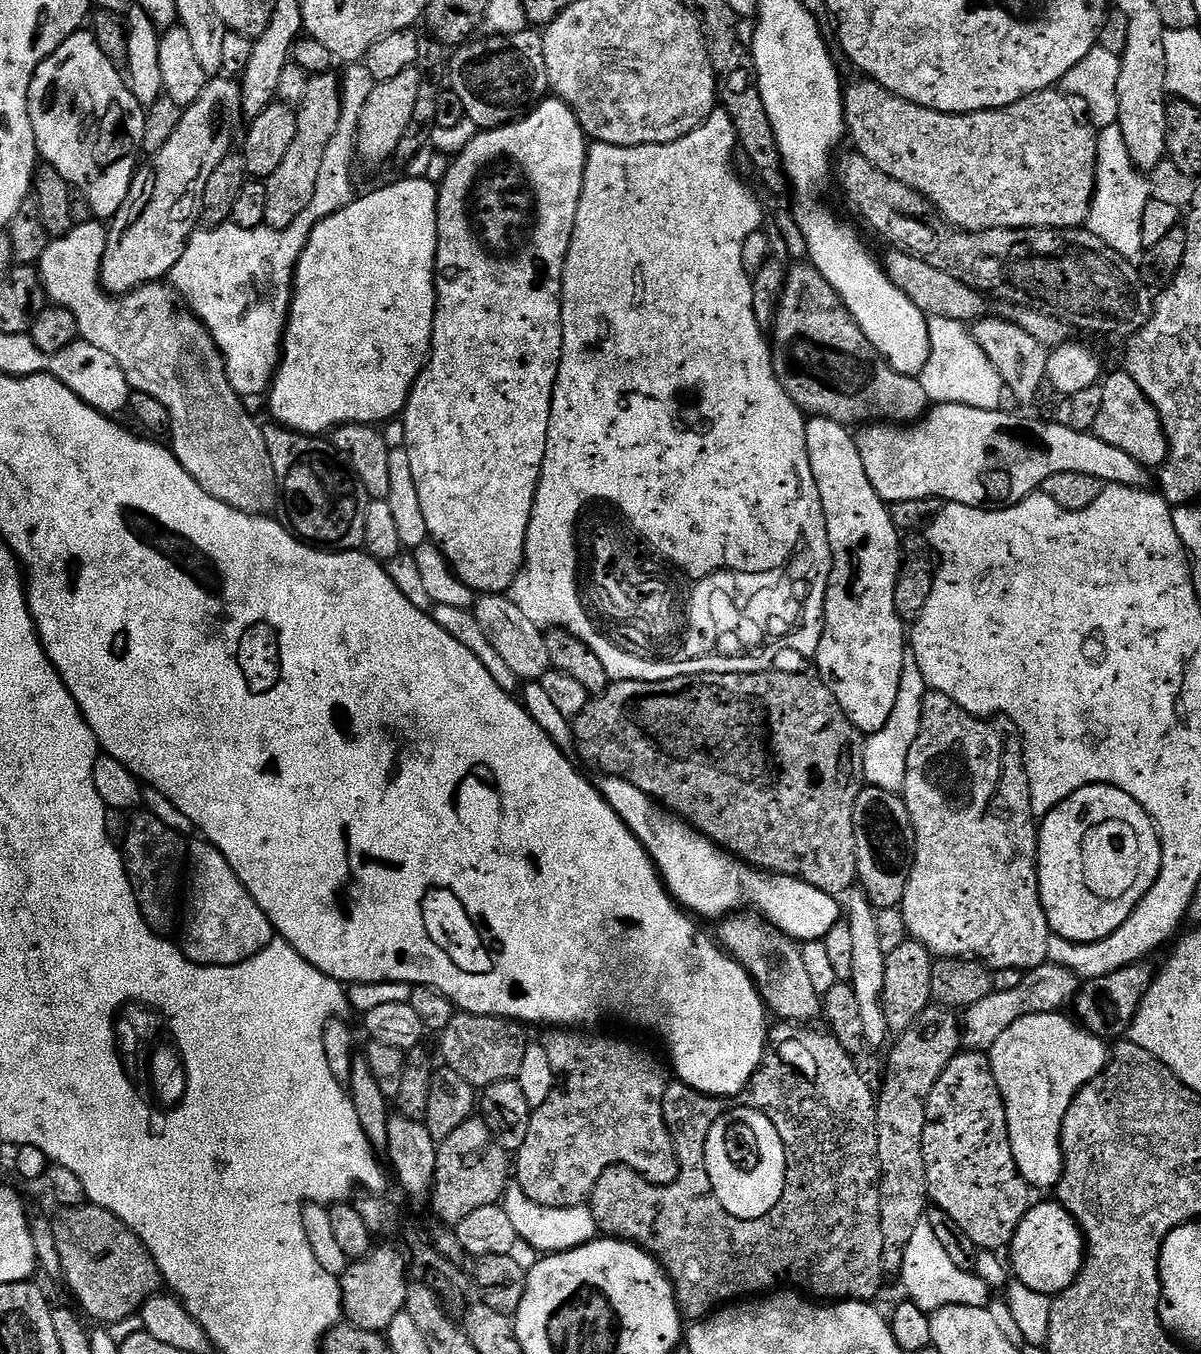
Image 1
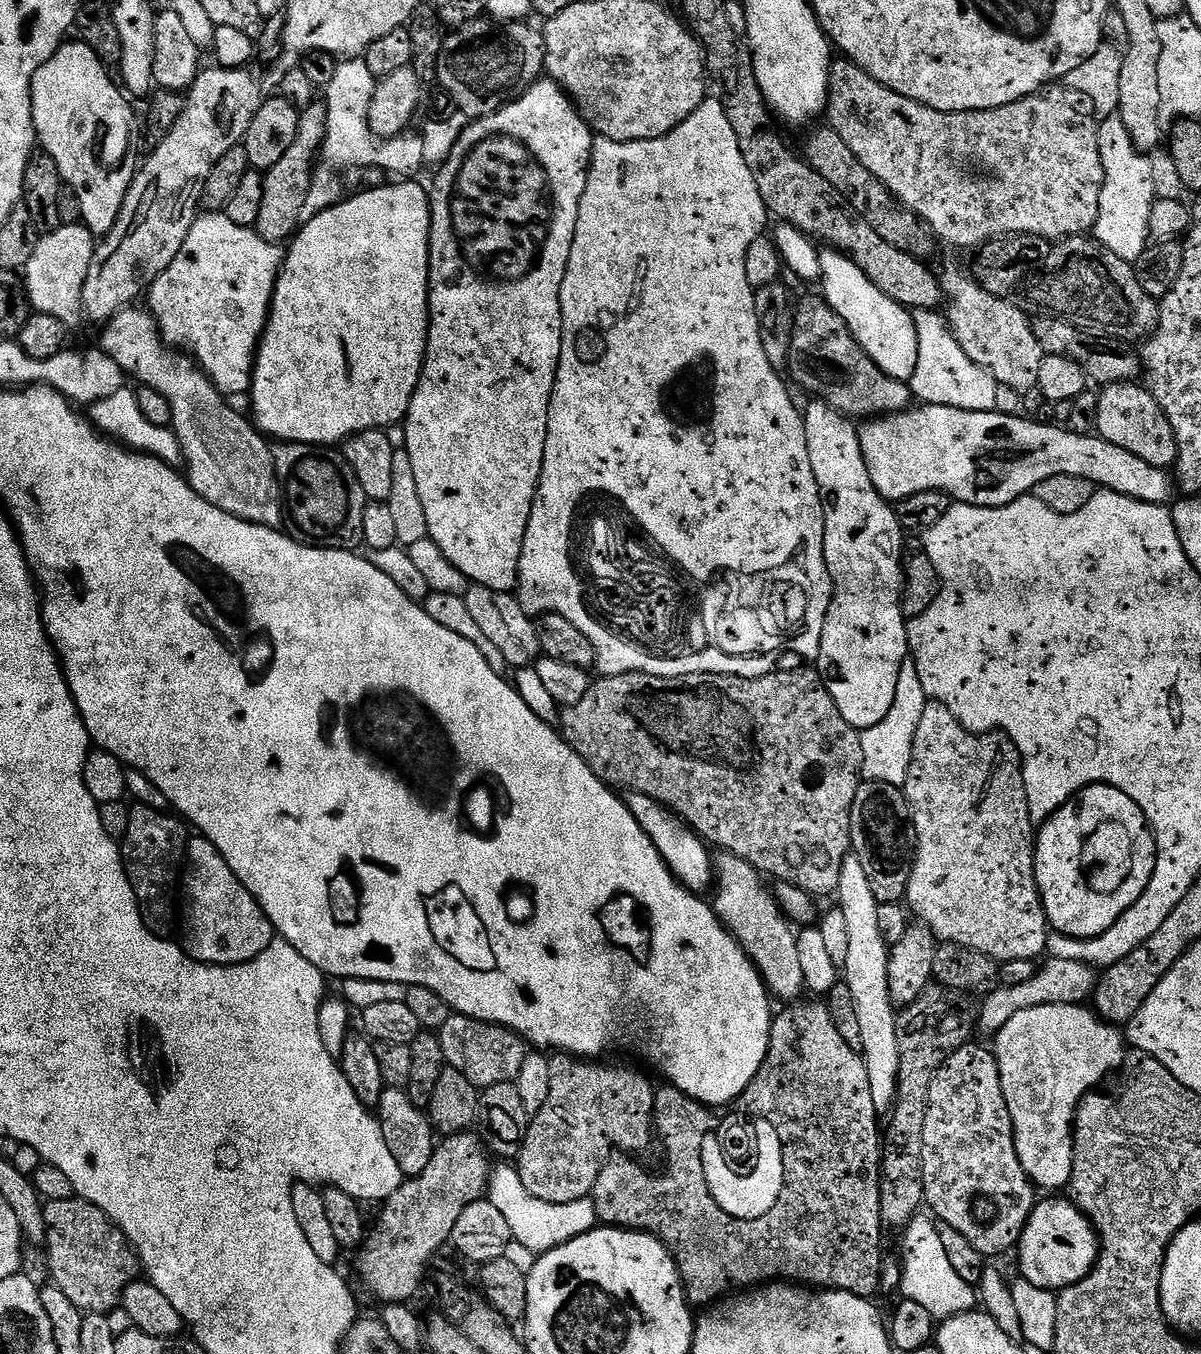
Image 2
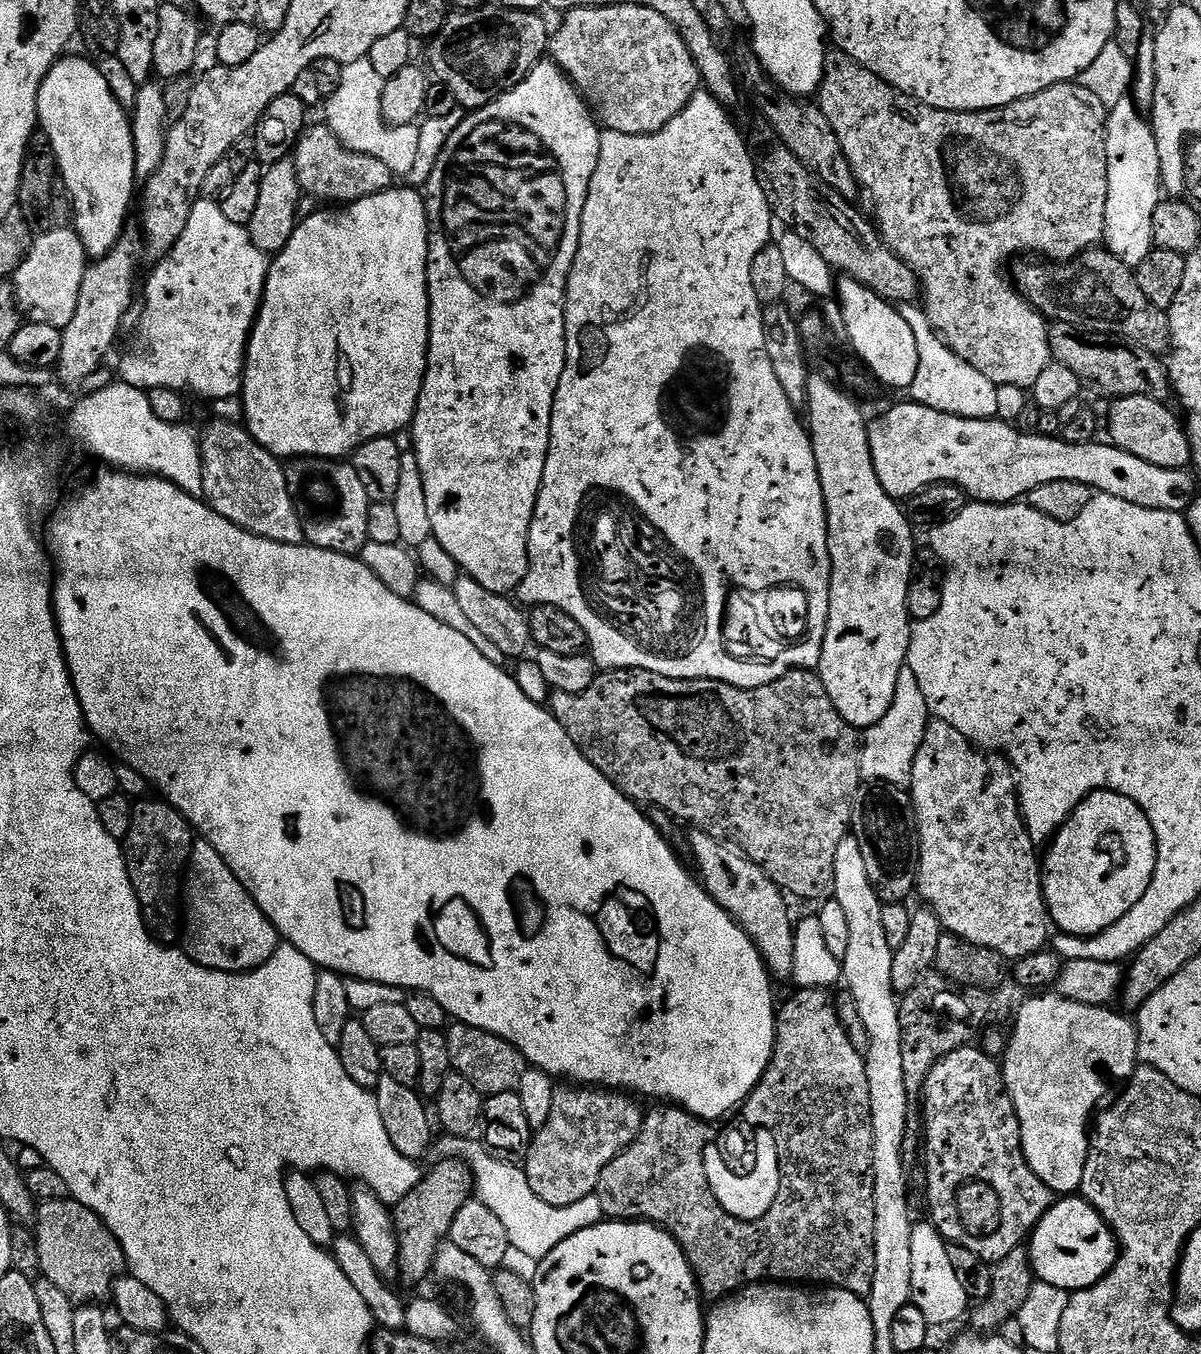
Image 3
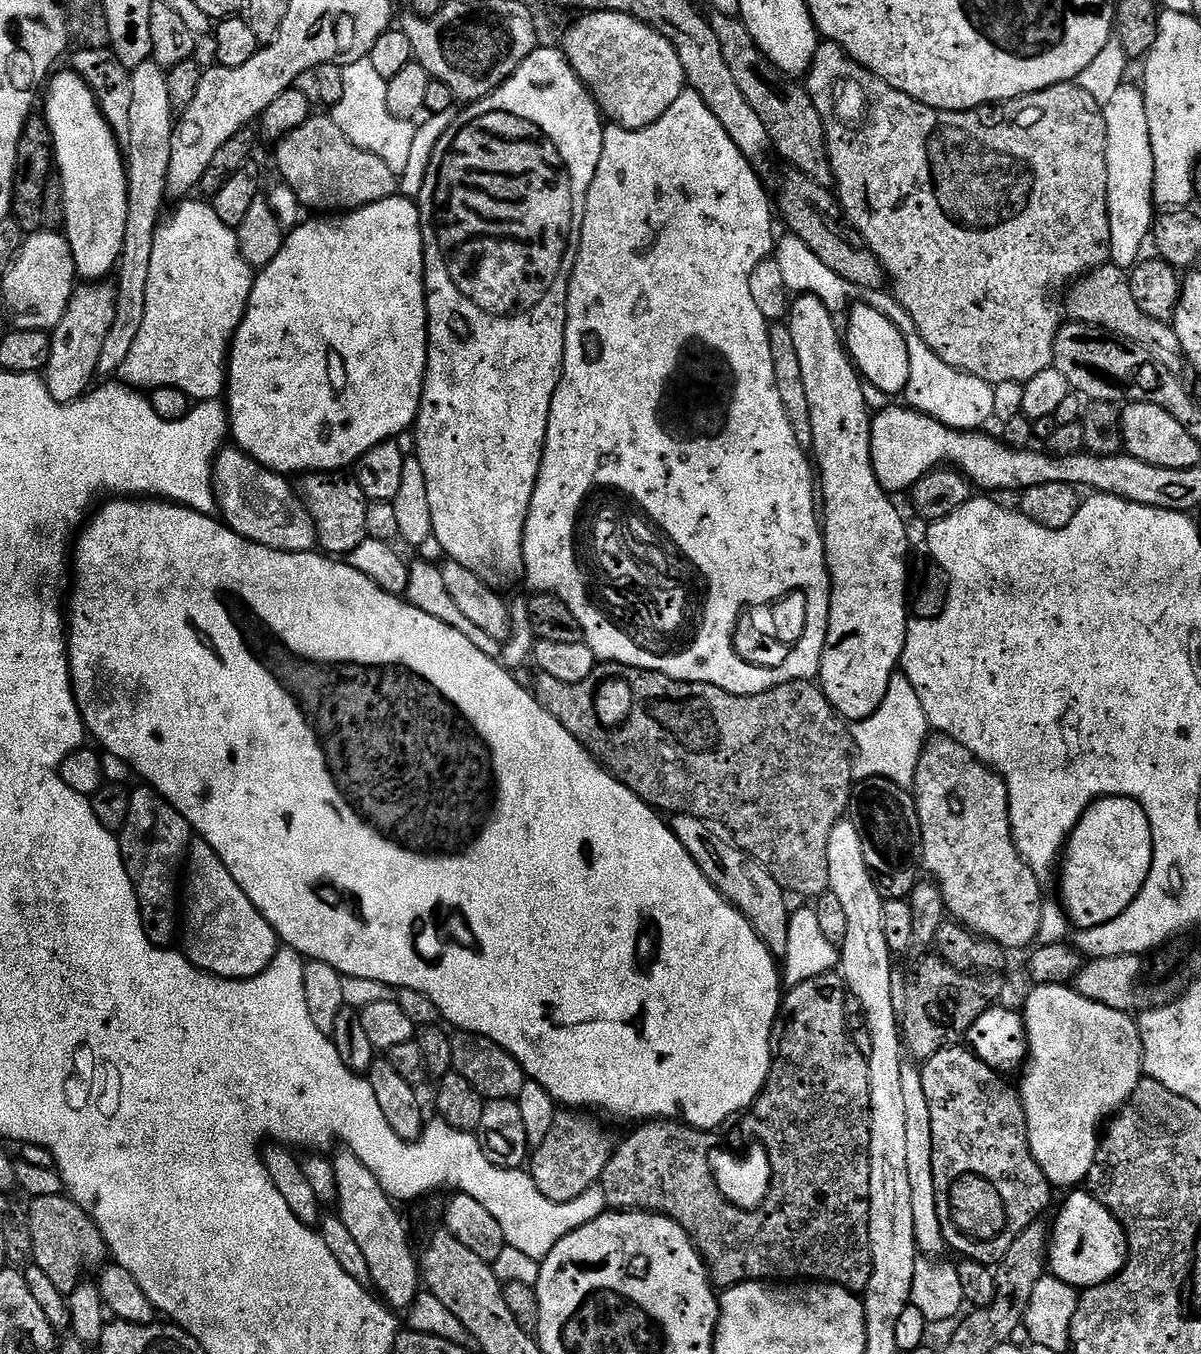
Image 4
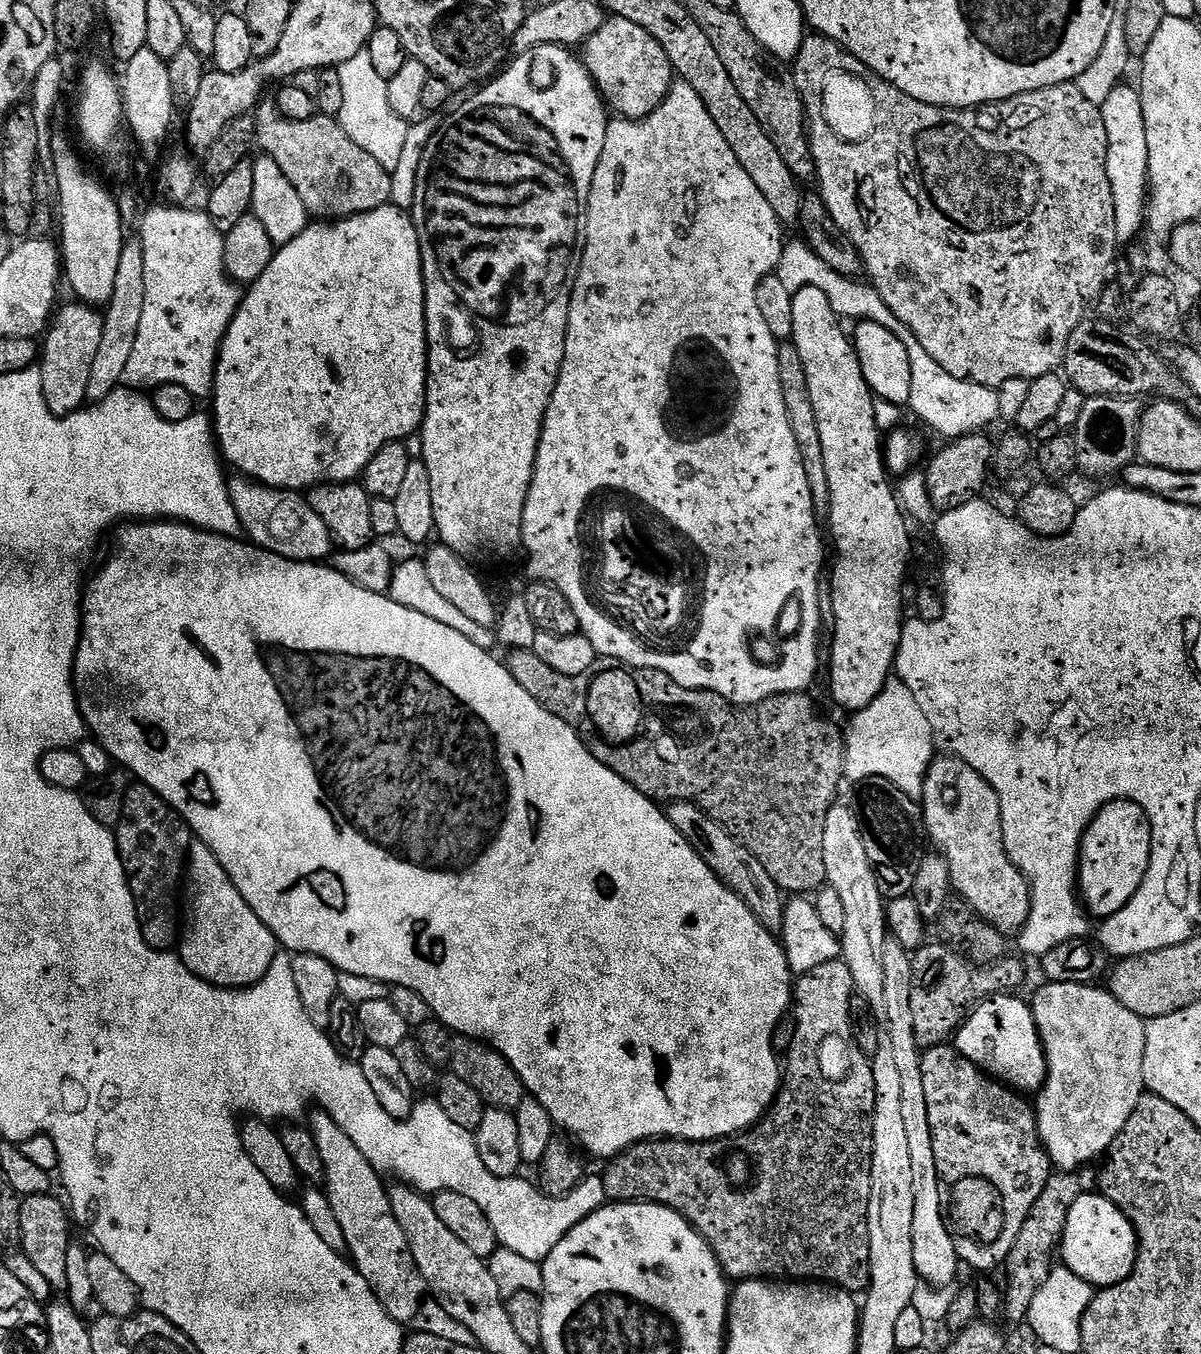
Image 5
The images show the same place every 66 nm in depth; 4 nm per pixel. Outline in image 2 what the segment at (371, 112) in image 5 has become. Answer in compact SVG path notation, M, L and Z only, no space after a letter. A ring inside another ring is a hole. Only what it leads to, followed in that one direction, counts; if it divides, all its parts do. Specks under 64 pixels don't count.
M344 58L337 63L334 78L326 89L328 122L322 149L322 164L324 160L326 171L344 172L347 168L364 168L384 174L393 172L396 178L412 178L415 172L425 170L423 138L420 134L409 130L402 136L385 138L372 133L368 115L377 83L378 77L370 74L370 66L366 66L363 58Z

